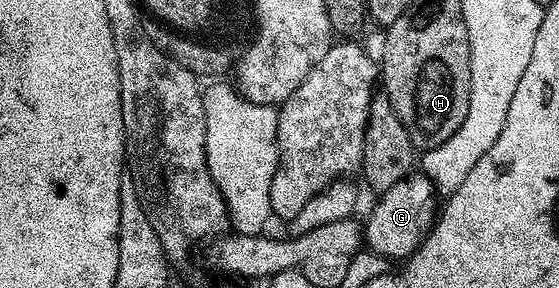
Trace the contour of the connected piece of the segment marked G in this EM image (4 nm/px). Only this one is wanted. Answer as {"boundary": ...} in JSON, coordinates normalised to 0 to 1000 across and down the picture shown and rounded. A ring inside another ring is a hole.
{"boundary":[[[735,608],[710,628],[699,656],[689,660],[669,712],[655,781],[651,767],[651,837],[658,865],[696,899],[732,896],[755,847],[780,767],[776,684],[780,660],[775,628],[760,608]]]}

